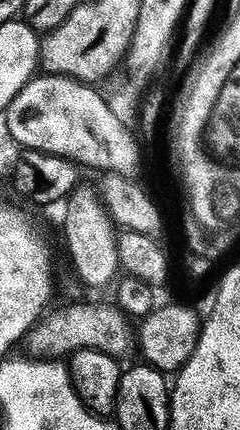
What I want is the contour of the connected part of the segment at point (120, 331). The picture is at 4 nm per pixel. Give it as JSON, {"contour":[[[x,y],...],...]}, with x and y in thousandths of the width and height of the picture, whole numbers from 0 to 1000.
{"contour":[[[304,707],[292,716],[208,723],[113,784],[142,821],[188,833],[271,833],[346,809],[438,819],[454,828],[521,833],[563,809],[563,772],[538,765],[542,737],[467,707]]]}

